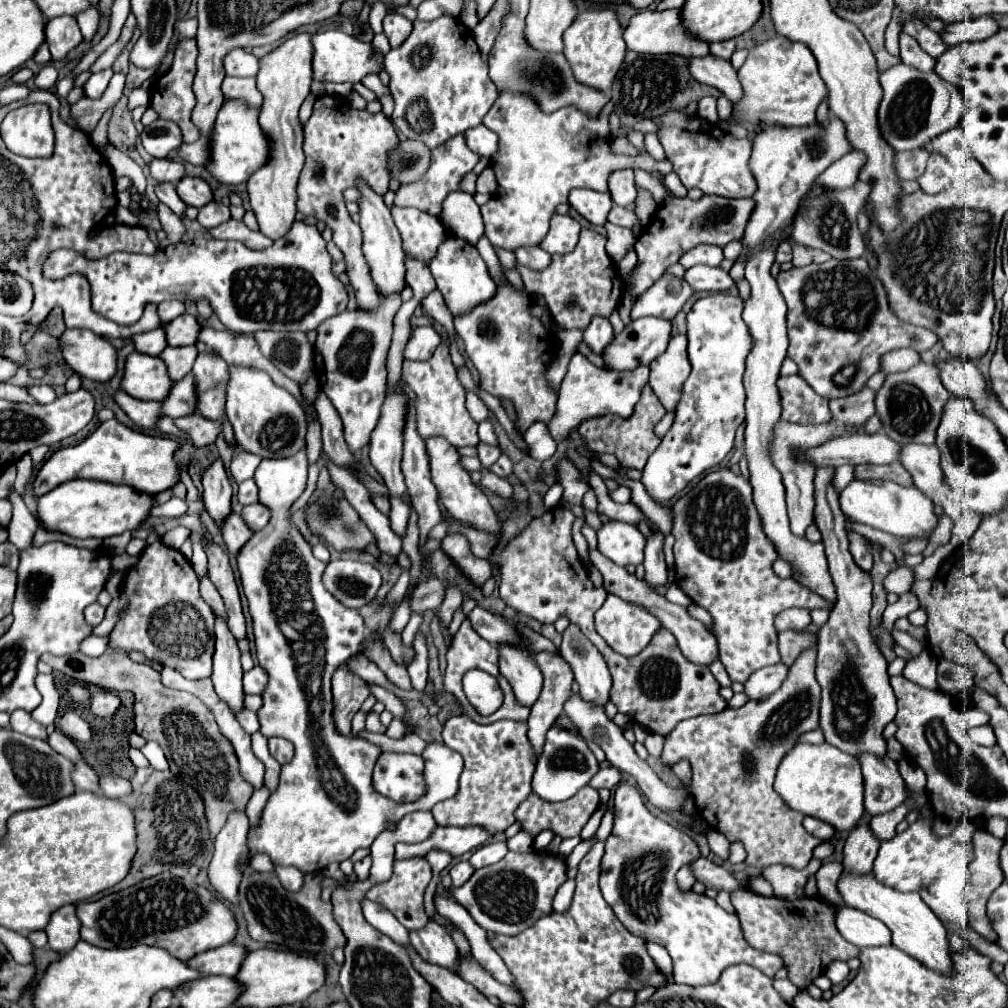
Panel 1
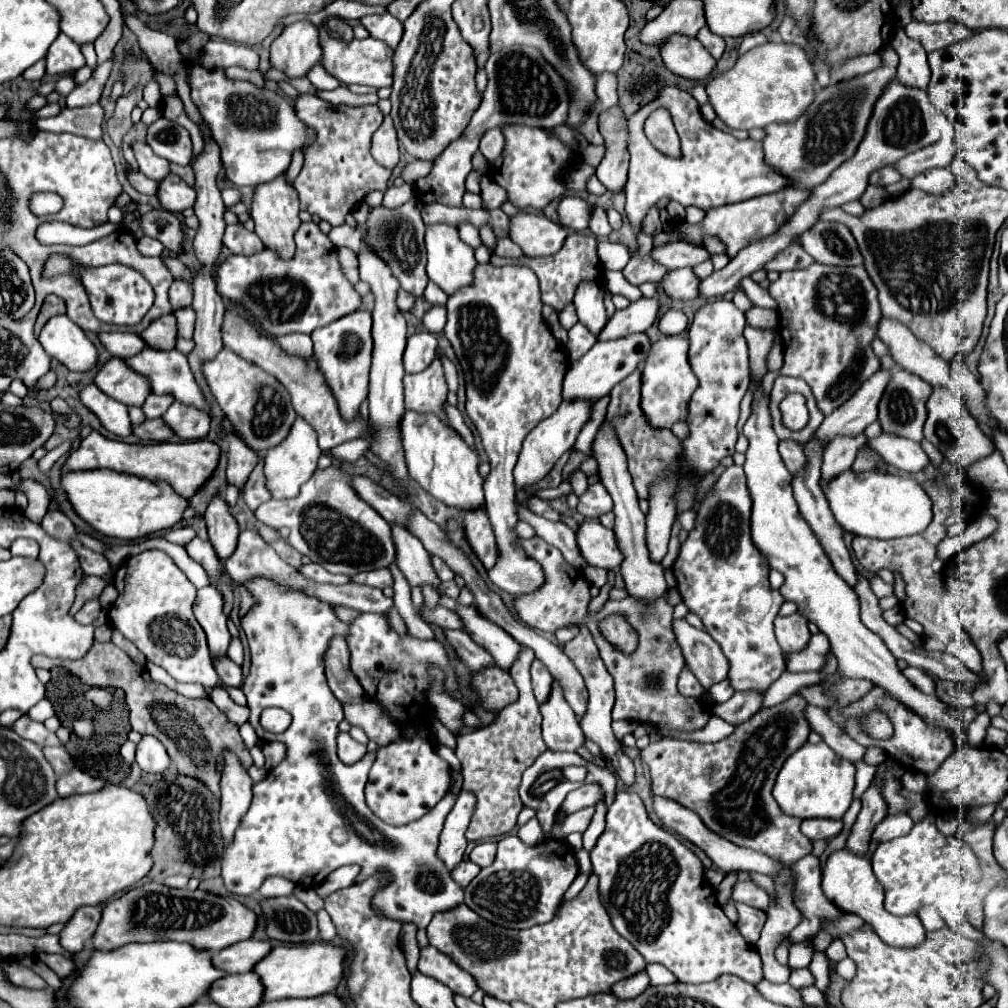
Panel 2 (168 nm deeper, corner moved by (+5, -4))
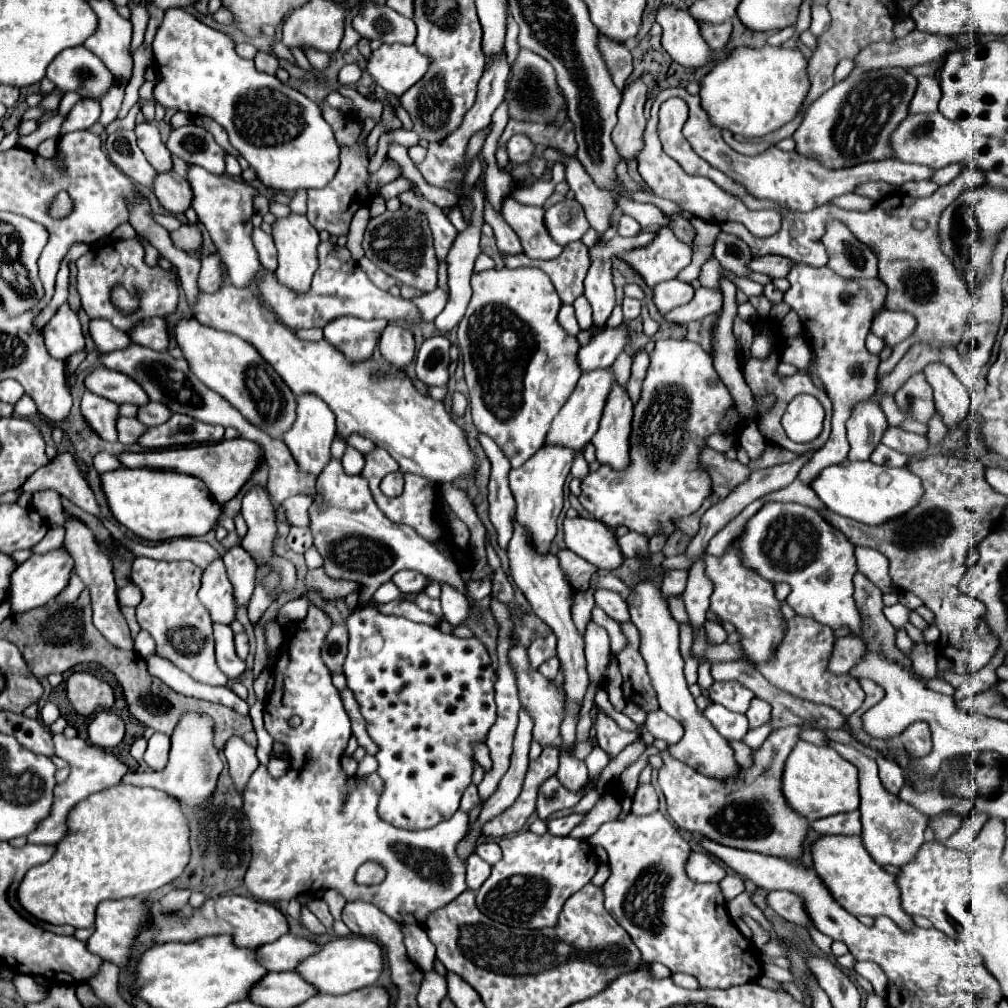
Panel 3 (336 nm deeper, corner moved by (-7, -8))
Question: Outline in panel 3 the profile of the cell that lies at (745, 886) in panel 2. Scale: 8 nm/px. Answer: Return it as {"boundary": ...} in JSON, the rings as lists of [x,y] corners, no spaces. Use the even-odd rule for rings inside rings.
{"boundary":[[[769,891],[767,895],[767,905],[781,915],[787,921],[793,921],[795,925],[805,925],[811,923],[805,909],[803,909],[803,901],[791,893],[791,891]]]}

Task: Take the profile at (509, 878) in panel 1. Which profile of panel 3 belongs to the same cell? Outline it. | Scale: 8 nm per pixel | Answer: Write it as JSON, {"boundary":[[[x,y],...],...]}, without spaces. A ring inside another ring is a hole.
{"boundary":[[[525,831],[513,837],[503,837],[499,845],[503,849],[503,859],[493,865],[491,877],[477,891],[477,907],[487,917],[509,927],[555,927],[565,901],[581,891],[599,867],[597,853],[581,839]]]}

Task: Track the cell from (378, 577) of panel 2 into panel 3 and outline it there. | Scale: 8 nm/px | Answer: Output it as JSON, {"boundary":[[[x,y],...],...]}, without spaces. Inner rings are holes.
{"boundary":[[[399,571],[399,573],[395,573],[393,583],[403,593],[417,593],[419,589],[427,587],[427,579],[421,573],[415,573],[415,571]]]}

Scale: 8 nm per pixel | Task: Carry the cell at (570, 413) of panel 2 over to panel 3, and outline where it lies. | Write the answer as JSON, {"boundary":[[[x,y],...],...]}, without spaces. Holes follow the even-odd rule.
{"boundary":[[[545,443],[533,457],[529,457],[527,463],[523,463],[519,469],[509,471],[509,483],[511,491],[517,501],[517,521],[527,527],[531,541],[539,553],[549,551],[549,545],[555,537],[555,521],[563,507],[563,485],[565,477],[571,469],[571,463],[575,459],[575,451],[563,445],[549,445]]]}

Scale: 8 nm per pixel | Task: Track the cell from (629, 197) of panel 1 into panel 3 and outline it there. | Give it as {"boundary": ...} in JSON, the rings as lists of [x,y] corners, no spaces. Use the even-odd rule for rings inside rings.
{"boundary":[[[641,79],[633,81],[623,91],[623,101],[617,111],[617,125],[611,133],[611,139],[619,151],[619,155],[629,163],[637,159],[643,149],[643,131],[645,131],[645,117],[643,105],[647,101],[647,87]]]}

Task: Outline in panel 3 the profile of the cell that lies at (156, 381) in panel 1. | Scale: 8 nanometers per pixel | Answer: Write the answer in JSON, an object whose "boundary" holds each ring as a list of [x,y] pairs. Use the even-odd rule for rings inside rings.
{"boundary":[[[99,367],[95,371],[91,371],[85,379],[85,387],[99,395],[105,397],[117,405],[121,403],[131,403],[131,405],[147,405],[149,397],[143,391],[143,387],[139,387],[137,381],[133,381],[131,377],[115,371],[115,369],[107,369],[107,367]]]}

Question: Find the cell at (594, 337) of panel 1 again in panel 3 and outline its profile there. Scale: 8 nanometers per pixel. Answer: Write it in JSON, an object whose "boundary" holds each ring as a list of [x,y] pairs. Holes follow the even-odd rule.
{"boundary":[[[639,233],[635,237],[623,239],[613,237],[611,241],[599,241],[591,247],[593,265],[585,277],[585,297],[593,307],[593,323],[597,327],[605,325],[615,307],[615,285],[611,275],[611,255],[631,251],[637,247],[647,247],[655,239],[655,233]]]}

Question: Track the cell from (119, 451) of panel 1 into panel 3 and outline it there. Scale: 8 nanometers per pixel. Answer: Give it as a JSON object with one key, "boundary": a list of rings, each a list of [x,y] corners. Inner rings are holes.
{"boundary":[[[223,439],[219,443],[195,445],[195,447],[179,447],[179,449],[157,449],[143,453],[119,453],[117,459],[123,467],[145,467],[145,469],[169,469],[177,473],[185,473],[197,477],[205,483],[207,491],[217,503],[225,503],[237,495],[237,491],[245,485],[253,469],[257,467],[263,451],[253,441],[247,439]]]}

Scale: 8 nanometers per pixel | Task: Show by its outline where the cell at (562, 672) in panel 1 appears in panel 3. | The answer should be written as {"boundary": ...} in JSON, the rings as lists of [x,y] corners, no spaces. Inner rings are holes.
{"boundary":[[[549,659],[549,661],[545,661],[541,667],[539,667],[539,673],[545,677],[545,679],[549,679],[549,681],[553,681],[555,677],[557,677],[557,673],[559,673],[559,659]]]}

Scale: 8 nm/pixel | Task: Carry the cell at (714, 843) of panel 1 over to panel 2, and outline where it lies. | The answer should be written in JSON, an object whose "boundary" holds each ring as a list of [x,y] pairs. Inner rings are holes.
{"boundary":[[[733,871],[725,875],[716,891],[717,902],[720,906],[730,901],[733,886],[737,881],[737,872]]]}

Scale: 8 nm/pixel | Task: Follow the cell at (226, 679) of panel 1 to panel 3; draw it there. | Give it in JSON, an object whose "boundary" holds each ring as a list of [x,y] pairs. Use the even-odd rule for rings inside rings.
{"boundary":[[[221,559],[213,561],[205,571],[201,579],[199,599],[205,605],[205,609],[211,615],[213,623],[231,625],[237,613],[235,597],[233,597],[233,585],[225,573],[225,565]]]}

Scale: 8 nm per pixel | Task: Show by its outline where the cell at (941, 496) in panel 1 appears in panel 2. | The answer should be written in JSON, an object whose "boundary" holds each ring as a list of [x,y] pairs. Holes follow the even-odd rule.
{"boundary":[[[881,433],[879,437],[869,439],[867,443],[883,457],[887,465],[893,465],[907,473],[921,471],[929,463],[929,457],[921,449],[921,445],[907,437],[895,437],[891,433]]]}

